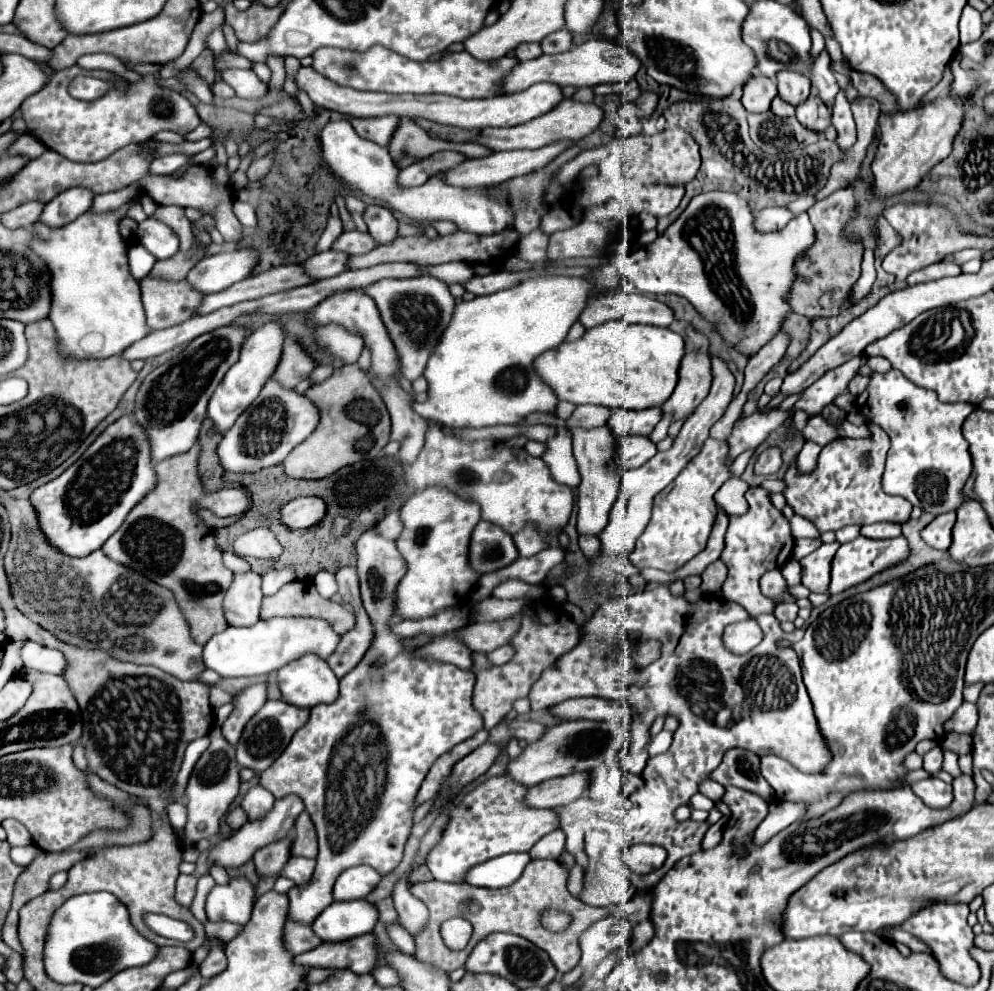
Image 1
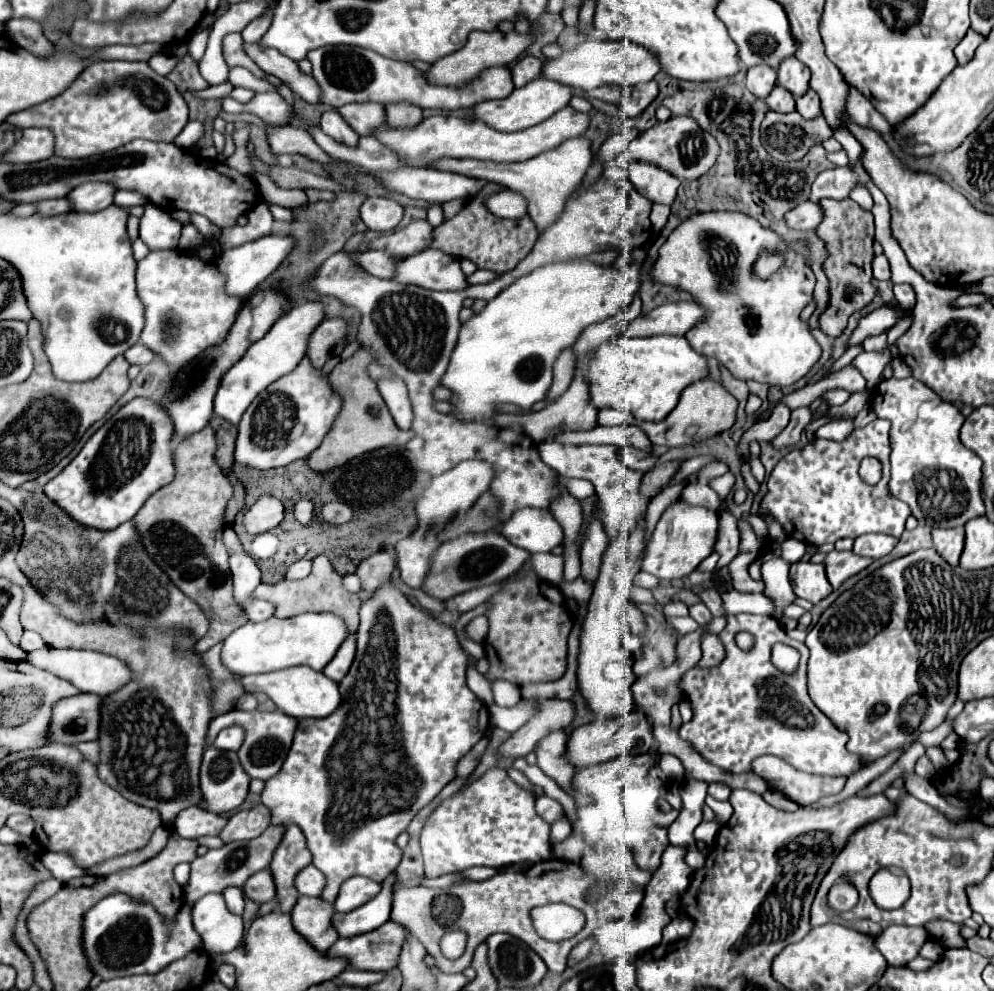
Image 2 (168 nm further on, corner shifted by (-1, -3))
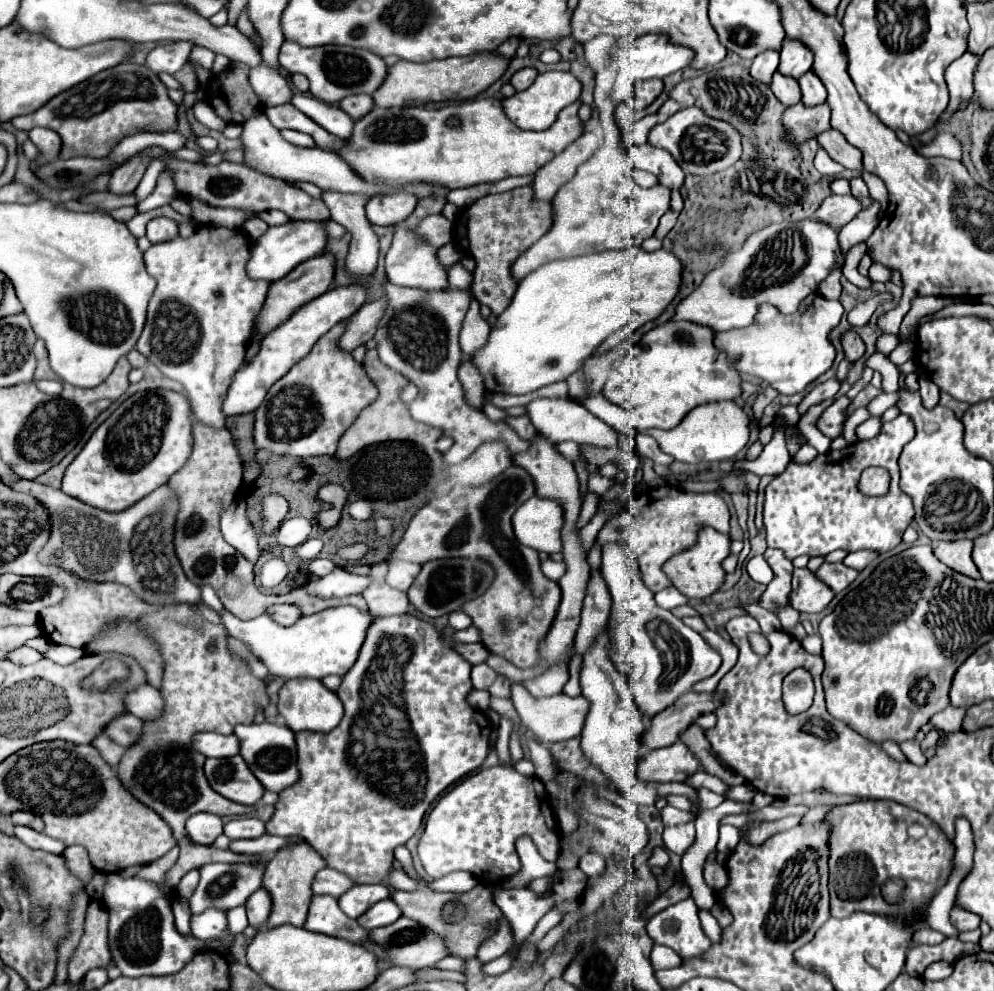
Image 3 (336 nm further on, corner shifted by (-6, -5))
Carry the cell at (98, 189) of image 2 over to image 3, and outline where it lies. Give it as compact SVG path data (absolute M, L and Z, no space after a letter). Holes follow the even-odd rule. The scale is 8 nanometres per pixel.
M138 156L136 158L130 158L124 166L116 168L110 176L110 182L108 182L108 192L112 194L118 194L118 196L124 196L124 194L132 194L138 186L138 182L142 180L144 176L144 170L148 166L148 160L140 160Z

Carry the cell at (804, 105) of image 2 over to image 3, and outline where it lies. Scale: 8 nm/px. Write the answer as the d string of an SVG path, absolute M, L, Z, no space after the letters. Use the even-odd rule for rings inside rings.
M806 72L798 82L802 88L802 104L816 106L826 102L826 88L814 72Z

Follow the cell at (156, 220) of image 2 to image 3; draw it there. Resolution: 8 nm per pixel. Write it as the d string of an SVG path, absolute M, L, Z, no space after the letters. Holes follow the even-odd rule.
M158 216L158 218L152 218L148 222L148 232L146 232L148 240L152 244L158 244L158 242L168 242L168 240L174 240L178 236L178 222L172 220L172 218L166 218L166 216Z

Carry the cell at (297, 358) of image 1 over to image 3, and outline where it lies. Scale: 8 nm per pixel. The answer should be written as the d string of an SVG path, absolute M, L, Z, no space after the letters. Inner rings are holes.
M378 298L374 302L364 304L356 314L352 314L346 320L346 330L340 336L338 346L346 352L352 352L358 346L362 346L364 342L368 342L376 332L376 326L384 314L384 308L386 308L384 298Z

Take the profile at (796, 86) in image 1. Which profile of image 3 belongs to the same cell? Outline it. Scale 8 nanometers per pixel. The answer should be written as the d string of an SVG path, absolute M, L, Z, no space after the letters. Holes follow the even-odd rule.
M786 38L780 52L778 72L784 72L784 76L792 76L794 80L798 80L810 68L812 68L812 52L798 40Z

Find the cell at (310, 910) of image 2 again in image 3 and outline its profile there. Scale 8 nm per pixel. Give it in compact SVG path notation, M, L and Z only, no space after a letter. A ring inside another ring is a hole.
M312 896L308 918L304 924L306 930L310 932L320 932L326 936L342 938L346 942L356 942L356 944L366 944L370 952L378 956L380 968L388 968L390 964L384 960L386 954L380 950L380 946L368 942L368 932L356 924L356 920L348 918L340 906L338 900L332 896Z

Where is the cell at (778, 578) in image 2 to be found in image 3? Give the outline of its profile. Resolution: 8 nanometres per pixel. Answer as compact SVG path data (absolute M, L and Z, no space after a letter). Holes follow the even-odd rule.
M754 556L746 564L746 570L748 570L750 578L754 578L756 582L772 582L772 578L774 578L774 572L768 566L768 562L764 560L764 556Z

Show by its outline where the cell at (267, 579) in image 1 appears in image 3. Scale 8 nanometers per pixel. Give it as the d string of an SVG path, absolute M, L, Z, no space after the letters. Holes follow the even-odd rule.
M320 558L312 560L310 566L308 566L310 574L316 574L316 576L320 576L320 578L326 576L326 574L330 574L334 568L336 568L336 564L334 564L332 560L320 560Z

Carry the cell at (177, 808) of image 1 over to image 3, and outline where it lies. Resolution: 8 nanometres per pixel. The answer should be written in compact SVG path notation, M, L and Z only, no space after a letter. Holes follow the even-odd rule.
M194 814L186 820L188 838L196 844L212 844L222 834L224 822L216 814Z

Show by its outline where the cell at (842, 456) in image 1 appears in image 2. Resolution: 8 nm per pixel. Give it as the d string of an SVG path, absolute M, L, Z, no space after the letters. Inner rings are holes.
M877 418L865 428L855 428L843 442L823 440L819 438L815 444L807 444L803 448L795 448L789 454L785 454L779 464L773 468L767 480L767 494L761 500L759 516L771 516L775 522L779 522L789 538L795 538L803 544L825 544L825 542L837 542L839 538L859 538L863 534L889 534L899 538L905 530L905 520L911 514L909 506L901 500L897 500L889 492L889 454L891 454L891 442L889 442L889 428L891 422ZM865 456L873 456L883 464L883 478L875 486L867 486L859 480L859 462ZM873 498L883 498L885 508L877 510L873 506Z

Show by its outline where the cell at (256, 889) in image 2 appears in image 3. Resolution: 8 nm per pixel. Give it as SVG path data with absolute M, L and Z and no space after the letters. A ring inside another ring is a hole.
M264 888L256 890L248 900L246 900L246 910L248 910L248 922L252 926L260 926L266 922L266 918L270 916L272 910L272 900L268 896L268 892L264 892Z

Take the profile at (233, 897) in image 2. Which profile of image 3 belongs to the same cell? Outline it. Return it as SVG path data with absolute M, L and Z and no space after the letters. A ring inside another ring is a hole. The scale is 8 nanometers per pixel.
M232 908L228 910L228 924L230 924L230 932L232 934L240 934L244 932L244 928L248 926L248 918L246 918L246 908Z

